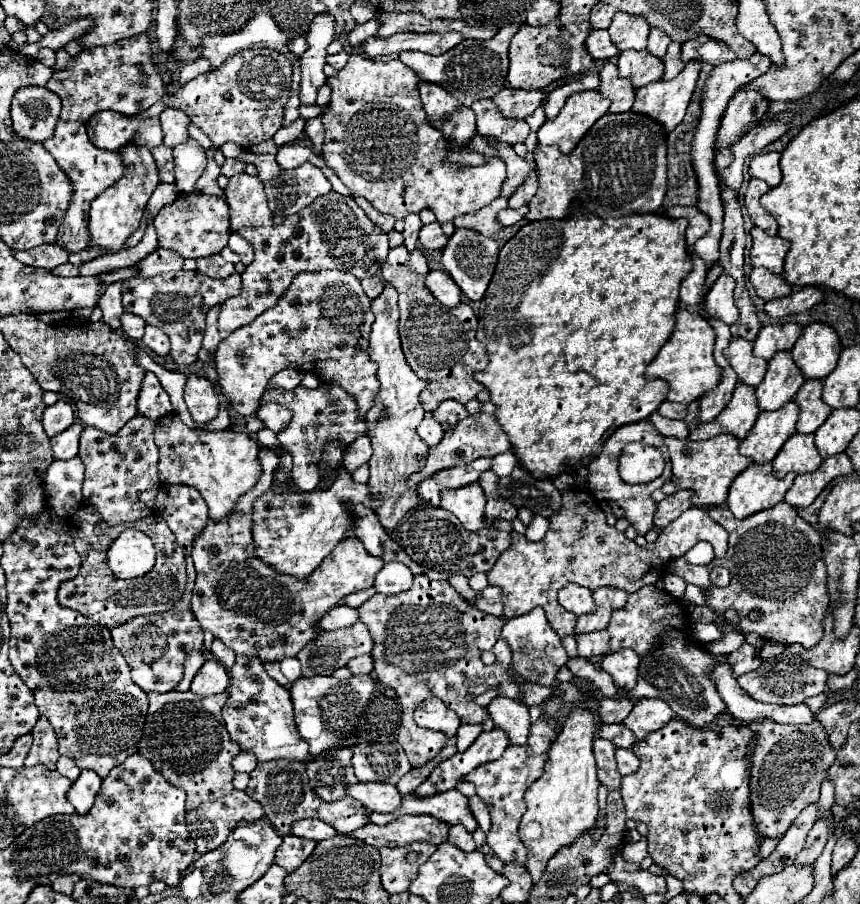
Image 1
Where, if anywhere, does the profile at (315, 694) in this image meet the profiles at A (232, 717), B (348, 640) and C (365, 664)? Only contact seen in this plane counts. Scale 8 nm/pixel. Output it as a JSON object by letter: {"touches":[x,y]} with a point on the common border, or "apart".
{"A":{"touches":[295,722]},"B":{"touches":[316,675]},"C":{"touches":[361,675]}}

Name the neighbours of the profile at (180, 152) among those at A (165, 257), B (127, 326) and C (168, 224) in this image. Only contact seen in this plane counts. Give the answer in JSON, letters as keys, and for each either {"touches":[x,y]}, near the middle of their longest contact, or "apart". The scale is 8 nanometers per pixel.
{"A":"apart","B":"apart","C":{"touches":[186,191]}}

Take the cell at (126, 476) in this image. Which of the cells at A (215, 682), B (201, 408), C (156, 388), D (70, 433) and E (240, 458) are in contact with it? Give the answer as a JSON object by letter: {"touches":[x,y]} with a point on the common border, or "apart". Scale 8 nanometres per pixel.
{"A":"apart","B":"apart","C":{"touches":[147,416]},"D":{"touches":[78,440]},"E":{"touches":[158,452]}}

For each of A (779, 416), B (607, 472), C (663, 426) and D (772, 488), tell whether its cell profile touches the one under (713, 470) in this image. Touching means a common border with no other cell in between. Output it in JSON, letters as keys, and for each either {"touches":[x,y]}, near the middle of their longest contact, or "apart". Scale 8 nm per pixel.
{"A":{"touches":[743,454]},"B":{"touches":[669,455]},"C":{"touches":[675,437]},"D":{"touches":[734,479]}}

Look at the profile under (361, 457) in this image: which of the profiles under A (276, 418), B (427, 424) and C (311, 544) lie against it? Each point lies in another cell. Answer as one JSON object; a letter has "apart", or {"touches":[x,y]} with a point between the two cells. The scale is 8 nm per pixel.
{"A":"apart","B":"apart","C":{"touches":[346,468]}}

